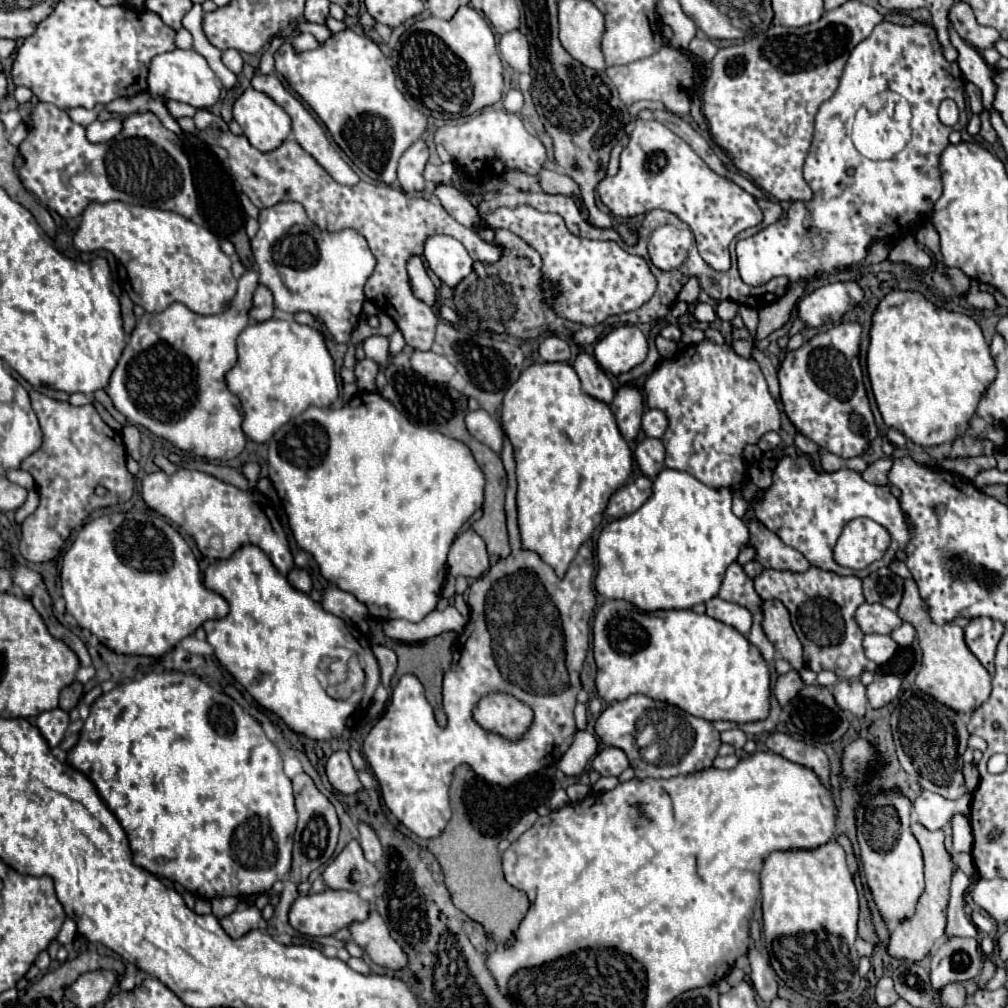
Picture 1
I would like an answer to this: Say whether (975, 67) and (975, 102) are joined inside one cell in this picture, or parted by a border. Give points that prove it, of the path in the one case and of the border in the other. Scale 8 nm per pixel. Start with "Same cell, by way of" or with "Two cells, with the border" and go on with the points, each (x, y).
Two cells, with the border (966, 81), (972, 82), (973, 84), (975, 84), (975, 86), (977, 86), (977, 88), (979, 88), (979, 90), (981, 90), (984, 109)

